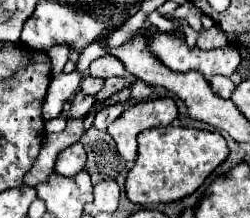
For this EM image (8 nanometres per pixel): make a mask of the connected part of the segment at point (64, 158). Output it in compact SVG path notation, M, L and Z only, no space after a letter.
M74 143L74 145L70 145L68 149L62 149L62 151L58 153L54 171L56 171L58 175L72 177L72 175L76 175L80 169L84 169L84 165L86 165L86 151L84 151L82 143Z

